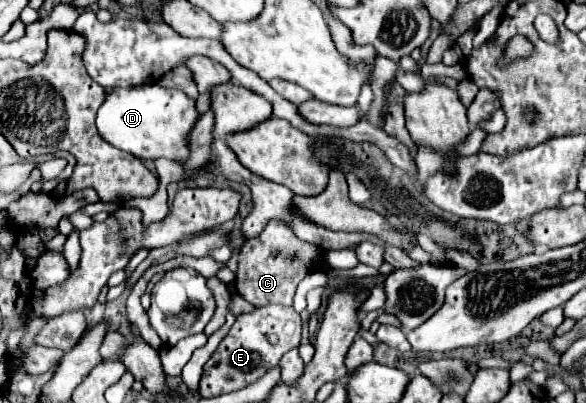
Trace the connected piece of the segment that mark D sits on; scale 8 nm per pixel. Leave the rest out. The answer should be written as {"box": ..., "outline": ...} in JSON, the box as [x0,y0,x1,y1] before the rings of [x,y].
{"box":[98,84,198,162],"outline":[[[142,84],[134,88],[114,88],[108,92],[104,104],[98,110],[100,136],[124,152],[134,154],[140,160],[168,158],[184,162],[190,156],[188,134],[198,120],[196,100],[188,98],[182,90],[164,88],[158,84]]]}

